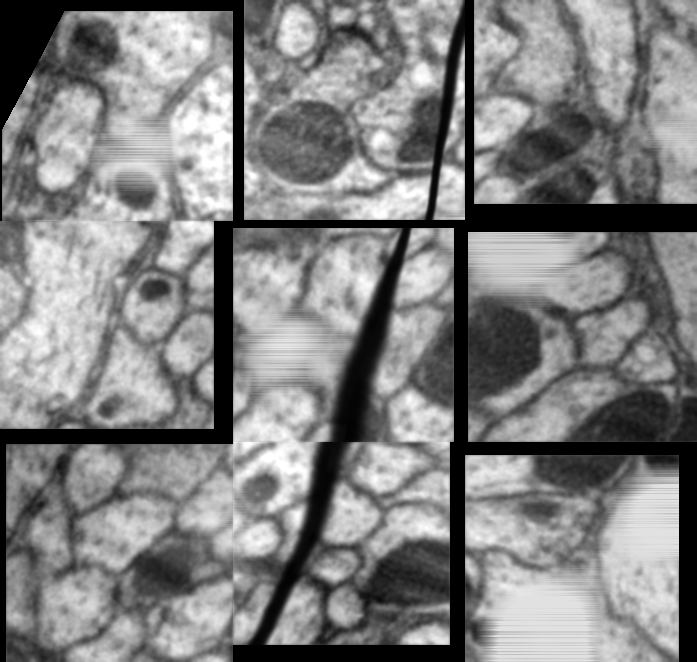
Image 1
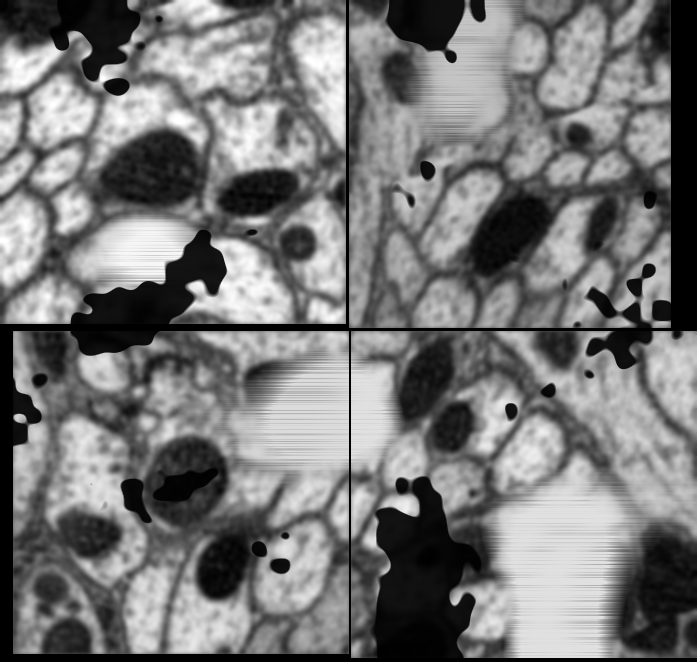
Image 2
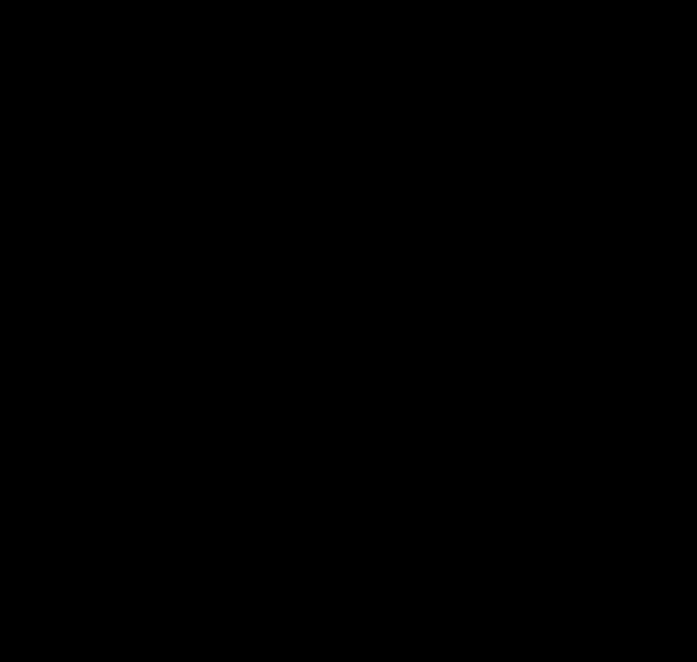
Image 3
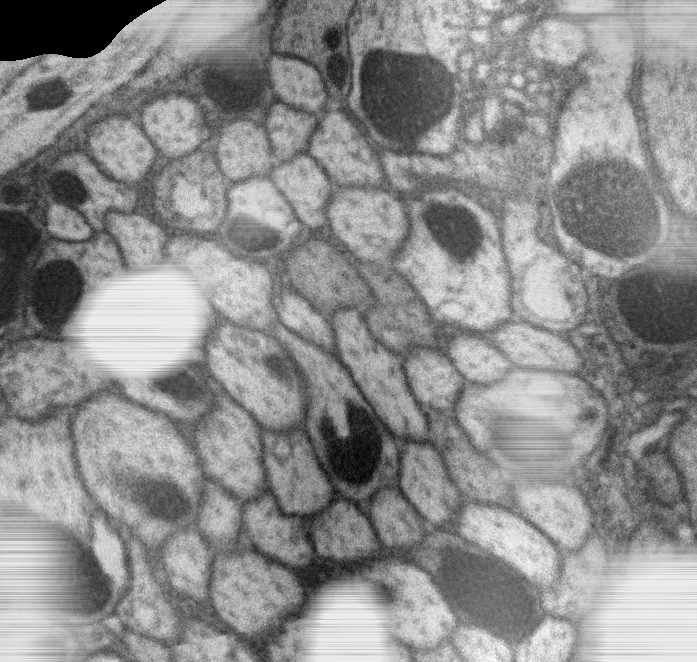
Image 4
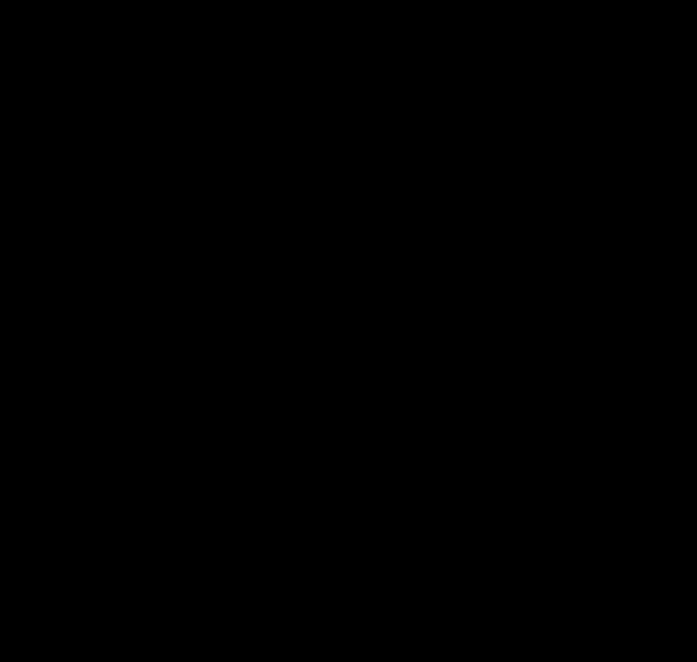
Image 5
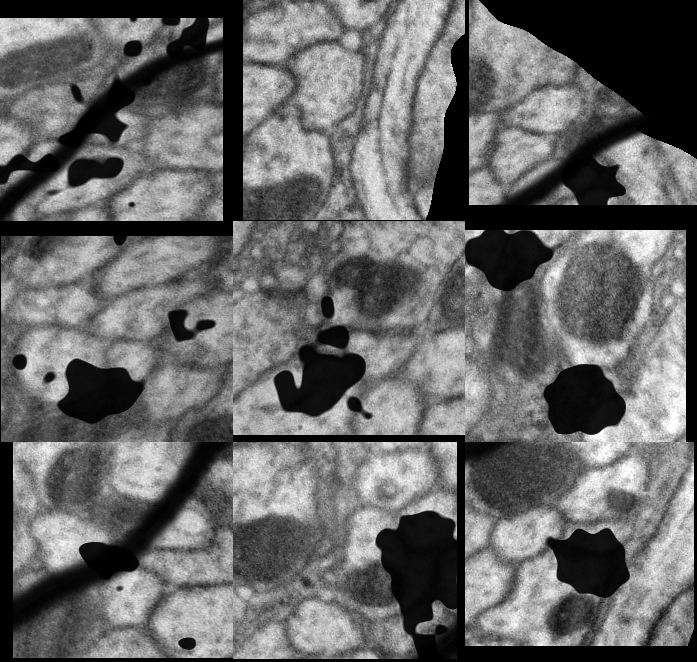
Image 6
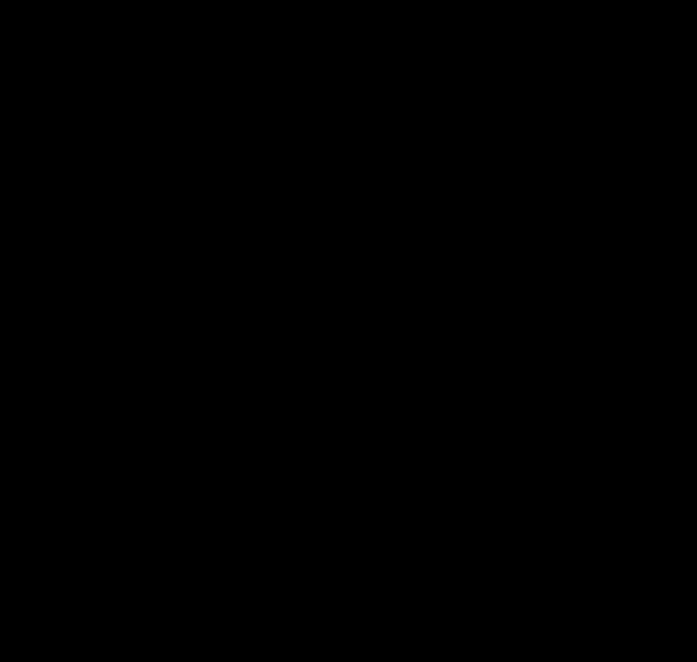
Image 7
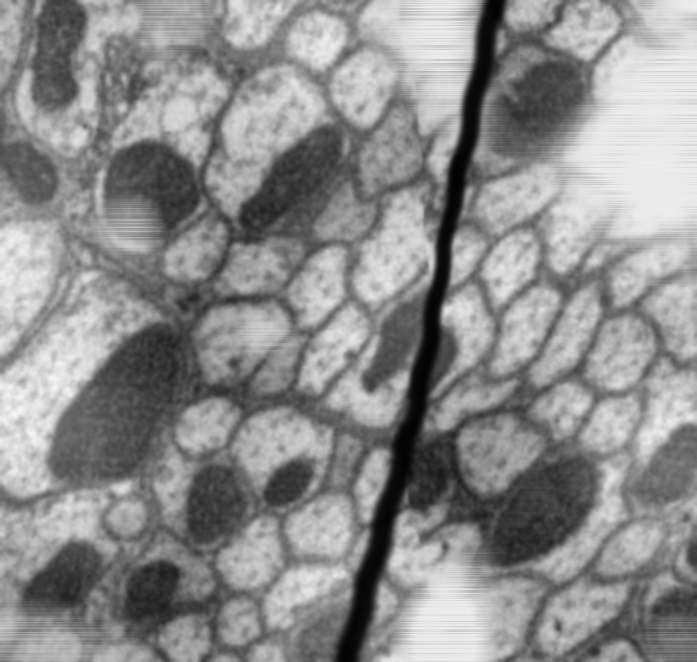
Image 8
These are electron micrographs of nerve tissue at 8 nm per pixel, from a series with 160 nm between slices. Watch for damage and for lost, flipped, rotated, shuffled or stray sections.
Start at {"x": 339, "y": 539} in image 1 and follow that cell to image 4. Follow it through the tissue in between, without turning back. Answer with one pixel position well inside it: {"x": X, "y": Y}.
{"x": 232, "y": 446}

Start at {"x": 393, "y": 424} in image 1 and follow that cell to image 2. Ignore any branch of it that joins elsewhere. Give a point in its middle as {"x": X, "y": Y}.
{"x": 485, "y": 610}

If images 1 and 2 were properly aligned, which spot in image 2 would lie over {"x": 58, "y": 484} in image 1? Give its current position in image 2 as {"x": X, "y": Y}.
{"x": 380, "y": 244}

